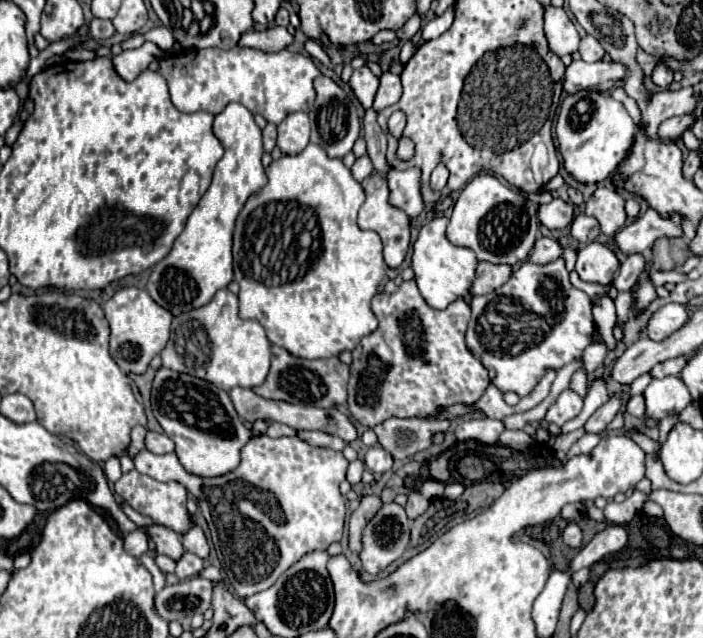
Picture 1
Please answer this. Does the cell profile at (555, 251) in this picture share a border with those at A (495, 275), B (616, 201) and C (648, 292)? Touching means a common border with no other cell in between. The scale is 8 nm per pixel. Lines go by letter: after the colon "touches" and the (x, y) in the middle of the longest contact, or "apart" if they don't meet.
A: apart
B: apart
C: apart

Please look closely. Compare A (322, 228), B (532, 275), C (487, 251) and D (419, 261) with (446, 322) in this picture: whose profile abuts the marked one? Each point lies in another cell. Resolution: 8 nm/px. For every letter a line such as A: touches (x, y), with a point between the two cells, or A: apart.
A: touches (376, 320)
B: touches (468, 347)
C: apart
D: touches (429, 304)

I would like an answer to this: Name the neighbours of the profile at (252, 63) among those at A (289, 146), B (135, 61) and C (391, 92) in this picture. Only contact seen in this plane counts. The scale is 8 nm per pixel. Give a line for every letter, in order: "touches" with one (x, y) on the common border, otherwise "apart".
A: touches (288, 114)
B: touches (172, 54)
C: apart

